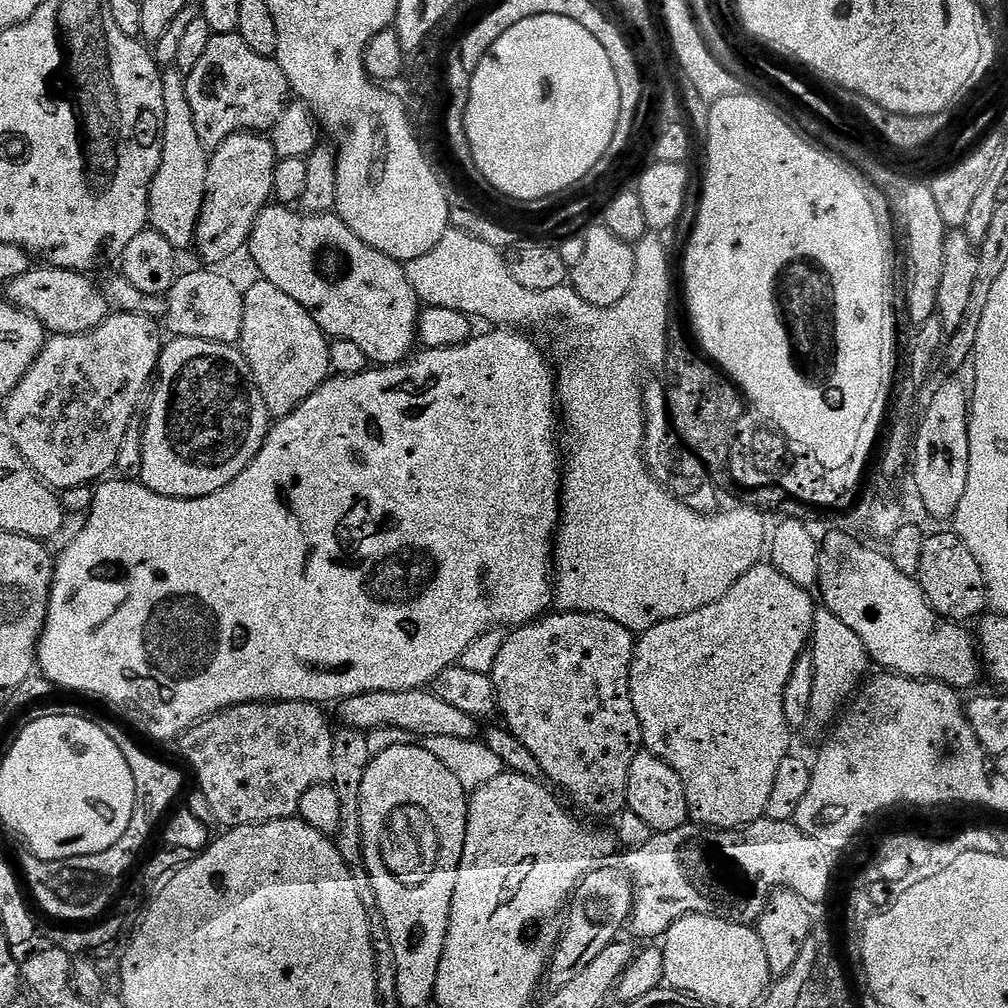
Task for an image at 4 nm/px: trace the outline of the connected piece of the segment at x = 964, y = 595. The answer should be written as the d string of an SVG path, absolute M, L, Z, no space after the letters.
M955 531L936 532L933 536L931 533L925 539L918 583L932 609L947 620L975 621L983 617L989 607L988 583L982 574L982 566L978 566L978 558L970 554L966 542L962 542L962 538L957 536Z

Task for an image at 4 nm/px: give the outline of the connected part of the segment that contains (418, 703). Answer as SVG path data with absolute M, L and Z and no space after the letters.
M424 688L358 694L357 696L351 696L349 700L343 701L339 708L340 716L344 719L342 720L343 723L347 727L356 728L365 734L374 731L376 728L397 728L398 730L406 730L413 738L433 736L434 738L466 738L467 740L475 740L478 736L478 728L476 732L477 717L465 714L463 710L457 710L454 706L449 706L446 702L442 702L442 698L435 696L431 690L425 690Z

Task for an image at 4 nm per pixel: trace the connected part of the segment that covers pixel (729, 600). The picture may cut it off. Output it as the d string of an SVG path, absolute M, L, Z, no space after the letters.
M771 562L754 565L722 598L710 602L710 606L702 606L702 610L694 610L685 616L673 620L664 620L658 626L639 633L632 649L632 665L630 666L630 698L634 702L634 710L638 714L638 722L644 739L643 747L665 760L682 778L682 786L688 803L688 818L693 824L706 828L743 828L745 824L753 824L761 819L766 810L766 802L770 798L770 789L774 787L774 774L778 774L778 766L782 758L790 754L788 735L790 729L786 722L786 714L782 714L782 694L786 690L786 681L794 670L798 658L809 647L812 639L812 619L817 607L812 604L809 589L799 588L786 574L780 573Z

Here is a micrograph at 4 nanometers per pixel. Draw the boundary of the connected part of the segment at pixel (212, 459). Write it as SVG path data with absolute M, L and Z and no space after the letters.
M185 336L169 341L160 354L152 405L143 417L142 483L172 500L197 500L222 490L246 470L268 437L270 417L239 347Z

